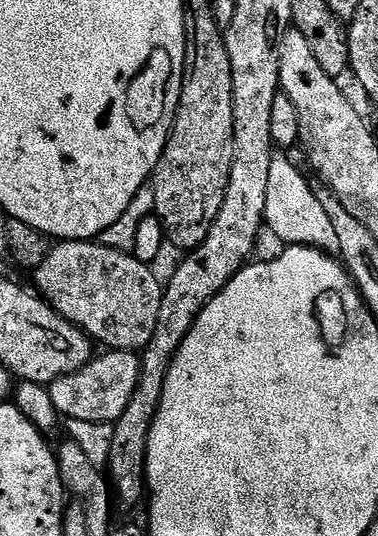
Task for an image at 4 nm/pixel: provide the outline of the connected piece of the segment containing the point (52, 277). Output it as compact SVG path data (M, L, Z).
M67 240L51 247L50 253L33 276L38 283L37 291L41 299L62 319L73 324L75 328L82 329L91 341L99 345L107 344L105 347L110 350L137 353L146 348L148 342L152 342L152 334L156 334L156 318L160 318L164 284L161 279L158 281L154 277L154 270L151 265L140 263L130 252L105 248L101 242Z

